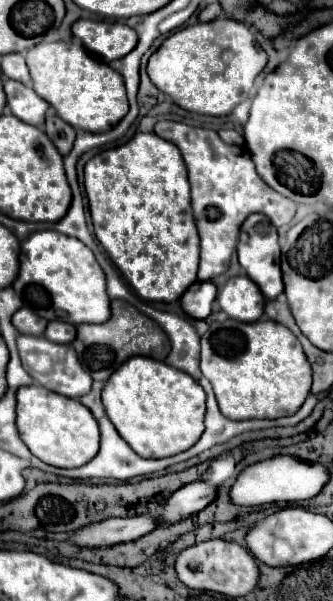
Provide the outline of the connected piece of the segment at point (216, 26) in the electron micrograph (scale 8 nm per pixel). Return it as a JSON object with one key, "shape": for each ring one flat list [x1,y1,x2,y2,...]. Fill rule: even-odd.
{"shape":[[216,18,168,36,150,56,148,76,158,90,172,96,174,104,184,110,208,116,228,116,248,98,254,78,262,72,266,62,266,52,256,44,246,24,230,18]]}

